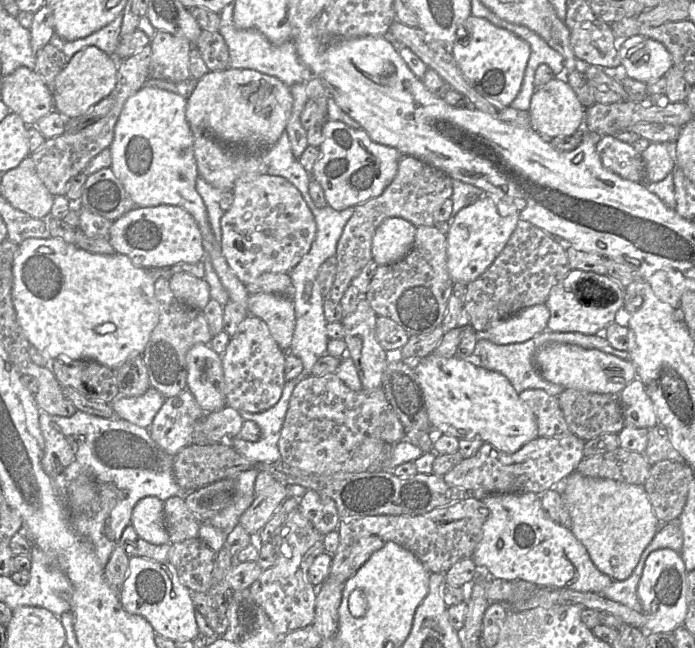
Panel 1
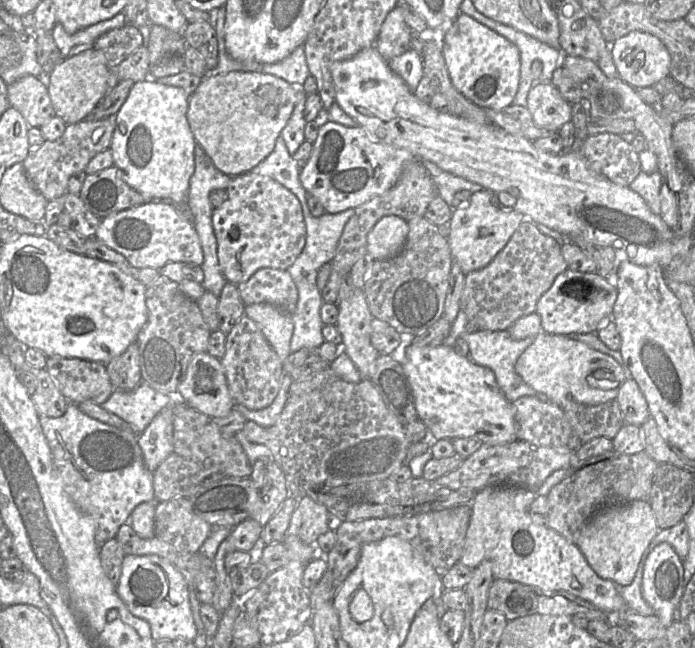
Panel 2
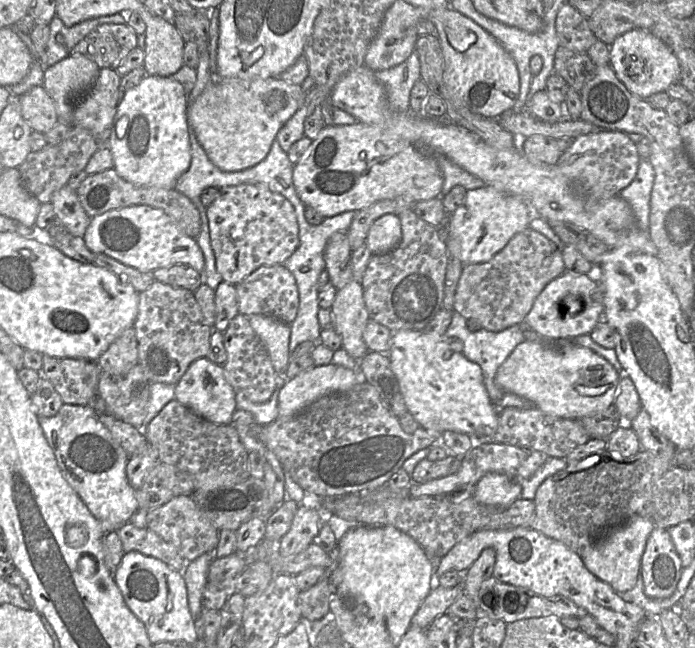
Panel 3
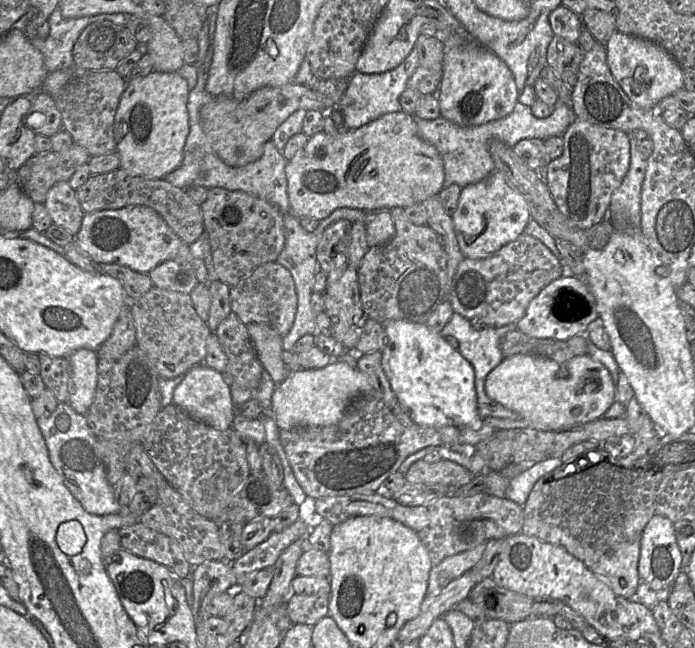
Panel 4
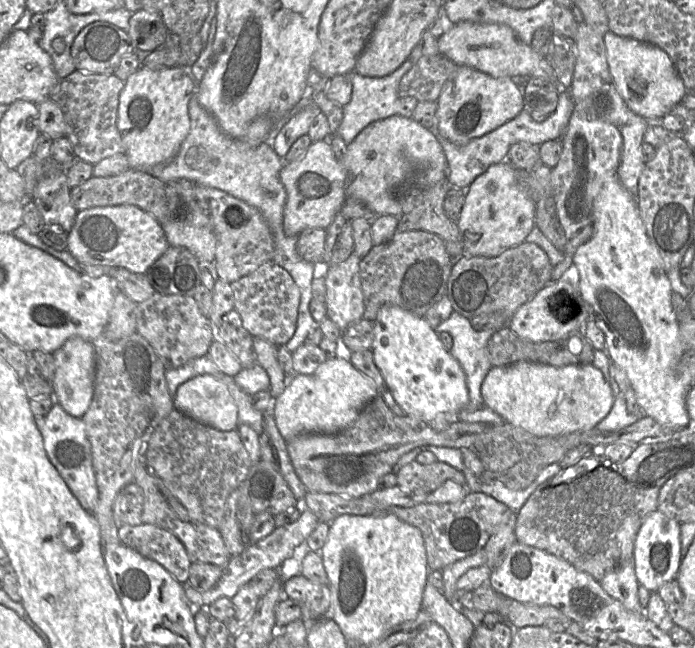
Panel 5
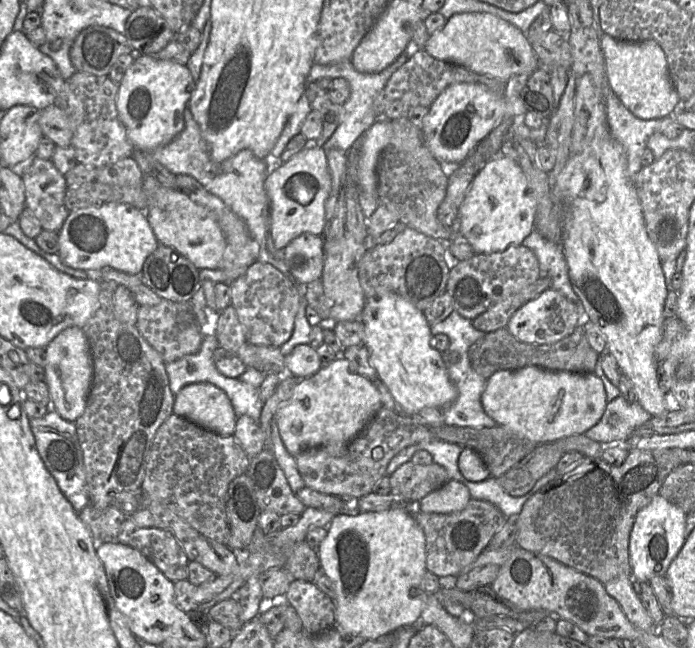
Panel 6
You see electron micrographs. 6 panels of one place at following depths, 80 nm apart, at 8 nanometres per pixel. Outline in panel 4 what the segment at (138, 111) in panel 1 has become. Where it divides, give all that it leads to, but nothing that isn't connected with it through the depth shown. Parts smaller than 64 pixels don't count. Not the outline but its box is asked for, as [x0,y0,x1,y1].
[113,71,189,179]

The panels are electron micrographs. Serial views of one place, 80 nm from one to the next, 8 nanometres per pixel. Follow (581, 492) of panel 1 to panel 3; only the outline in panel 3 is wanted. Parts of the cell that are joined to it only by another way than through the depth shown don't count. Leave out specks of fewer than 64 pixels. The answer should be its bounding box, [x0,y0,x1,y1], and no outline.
[581,517,655,593]

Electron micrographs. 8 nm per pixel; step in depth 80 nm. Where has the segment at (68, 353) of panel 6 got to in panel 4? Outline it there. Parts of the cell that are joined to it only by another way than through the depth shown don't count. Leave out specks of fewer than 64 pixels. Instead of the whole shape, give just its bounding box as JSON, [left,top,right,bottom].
[67,348,97,414]

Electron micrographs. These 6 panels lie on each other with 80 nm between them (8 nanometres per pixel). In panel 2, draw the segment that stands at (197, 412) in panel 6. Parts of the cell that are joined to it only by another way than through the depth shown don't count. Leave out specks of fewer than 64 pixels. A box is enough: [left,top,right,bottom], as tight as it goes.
[177,352,233,417]

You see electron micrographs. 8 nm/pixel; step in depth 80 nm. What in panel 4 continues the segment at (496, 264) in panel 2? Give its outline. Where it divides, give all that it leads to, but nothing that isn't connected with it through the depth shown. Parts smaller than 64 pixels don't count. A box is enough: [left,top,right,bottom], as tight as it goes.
[447,233,561,327]

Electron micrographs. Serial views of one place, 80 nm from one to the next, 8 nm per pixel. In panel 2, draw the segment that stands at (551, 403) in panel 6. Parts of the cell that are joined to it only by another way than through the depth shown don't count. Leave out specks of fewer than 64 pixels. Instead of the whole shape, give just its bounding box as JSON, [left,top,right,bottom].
[515,332,627,406]

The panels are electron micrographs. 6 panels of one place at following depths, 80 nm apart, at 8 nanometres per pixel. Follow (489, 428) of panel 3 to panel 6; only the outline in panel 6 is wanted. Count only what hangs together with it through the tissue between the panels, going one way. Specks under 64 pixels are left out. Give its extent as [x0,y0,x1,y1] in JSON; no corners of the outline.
[359,292,457,415]

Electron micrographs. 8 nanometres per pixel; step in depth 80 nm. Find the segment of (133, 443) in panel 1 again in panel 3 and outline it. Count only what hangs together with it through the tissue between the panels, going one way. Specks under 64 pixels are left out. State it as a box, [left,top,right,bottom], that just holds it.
[36,403,138,531]

